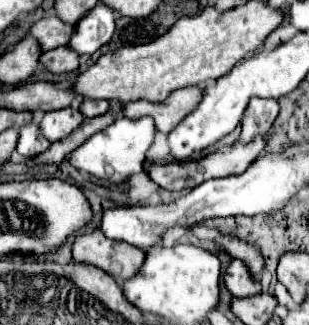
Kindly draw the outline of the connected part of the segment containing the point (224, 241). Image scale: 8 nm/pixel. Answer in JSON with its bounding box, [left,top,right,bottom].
[215,234,265,282]

